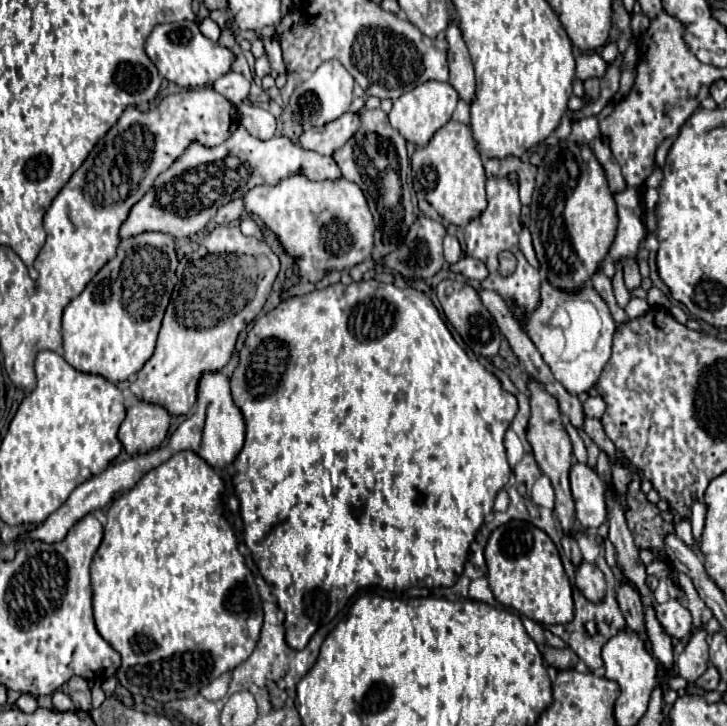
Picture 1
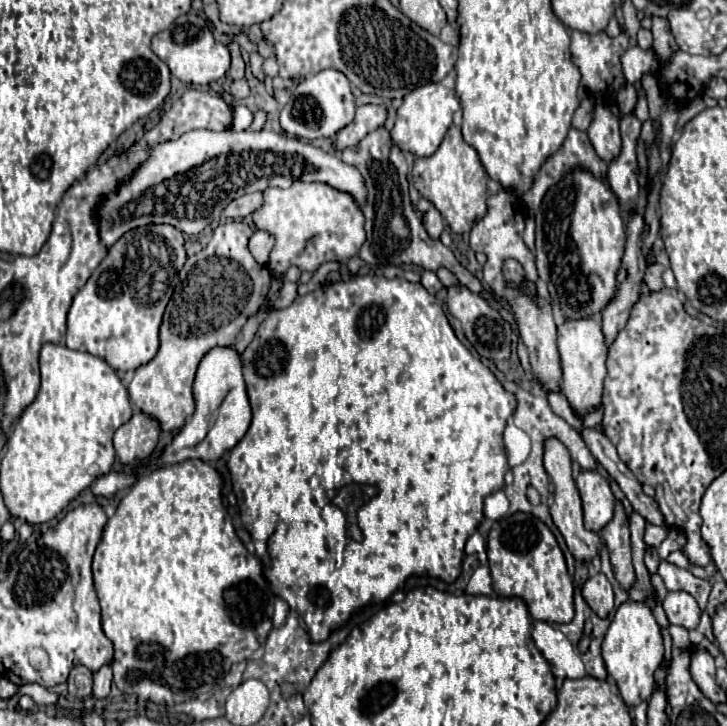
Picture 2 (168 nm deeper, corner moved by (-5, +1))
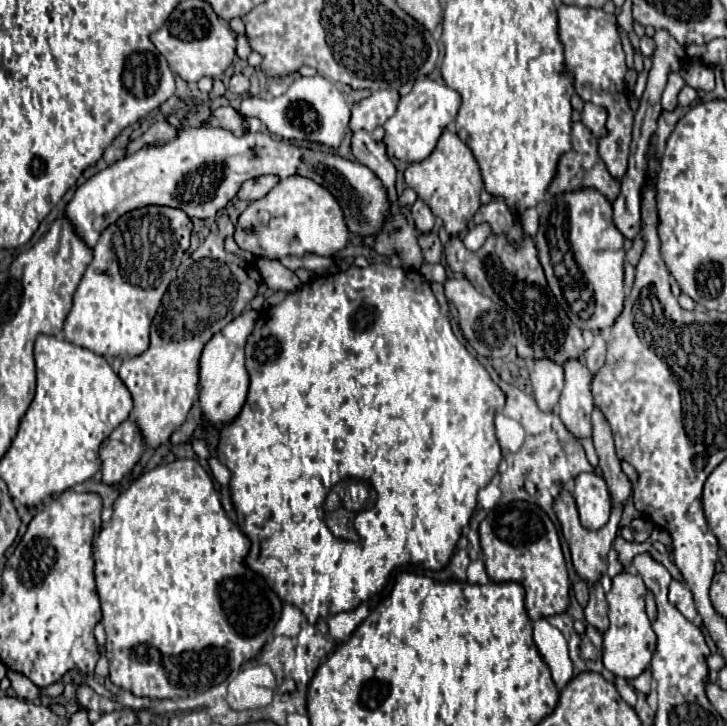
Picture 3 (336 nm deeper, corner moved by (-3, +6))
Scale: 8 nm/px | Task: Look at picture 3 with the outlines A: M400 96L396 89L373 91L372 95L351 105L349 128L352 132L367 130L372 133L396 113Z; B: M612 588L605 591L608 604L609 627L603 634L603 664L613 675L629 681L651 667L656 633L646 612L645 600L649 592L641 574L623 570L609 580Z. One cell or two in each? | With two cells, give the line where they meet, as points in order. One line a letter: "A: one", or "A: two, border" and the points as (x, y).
A: one
B: one

